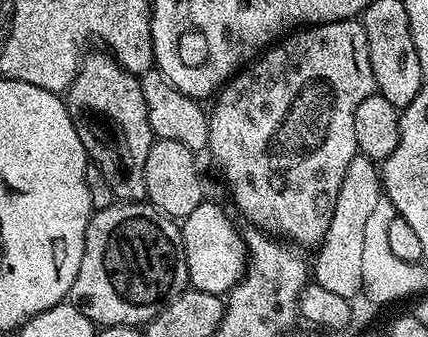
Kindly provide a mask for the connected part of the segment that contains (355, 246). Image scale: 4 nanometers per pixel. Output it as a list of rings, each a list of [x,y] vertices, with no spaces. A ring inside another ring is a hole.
[[[357,155],[345,171],[341,191],[337,191],[337,203],[333,207],[329,231],[318,246],[319,254],[315,261],[313,257],[314,284],[348,299],[355,299],[358,293],[364,292],[361,254],[365,251],[365,222],[369,220],[369,215],[377,208],[377,203],[383,196],[383,182],[376,162]]]

